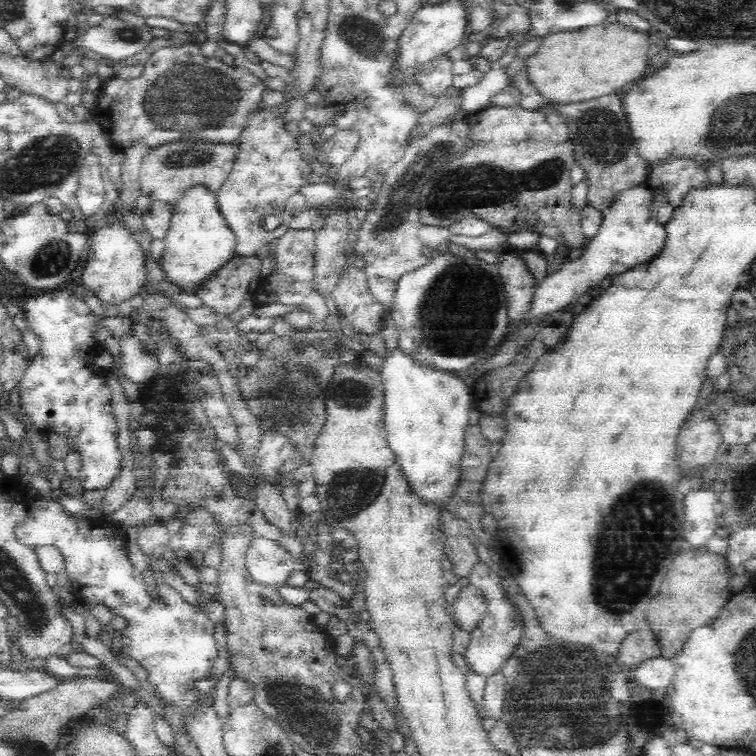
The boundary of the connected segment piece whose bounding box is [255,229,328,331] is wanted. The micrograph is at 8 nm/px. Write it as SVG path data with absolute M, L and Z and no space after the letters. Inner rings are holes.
M312 229L289 230L280 239L273 242L273 258L276 261L274 271L268 278L266 284L260 288L260 294L266 294L266 300L256 300L255 307L260 309L272 304L284 304L285 306L296 306L310 312L313 321L308 330L324 330L324 320L328 317L328 309L324 304L326 299L316 289L316 232Z

